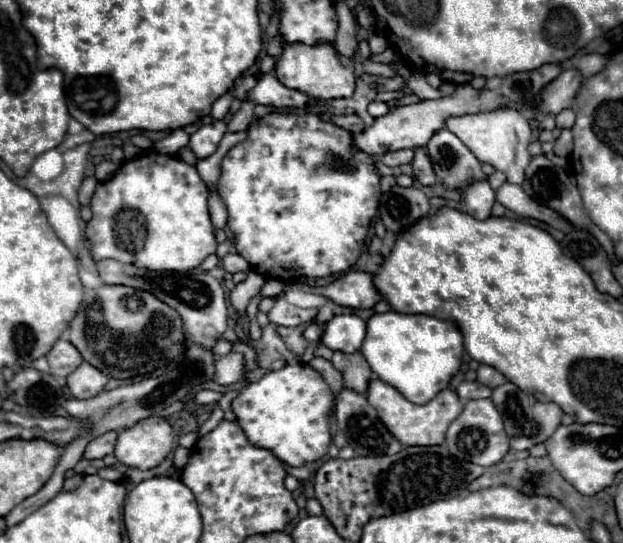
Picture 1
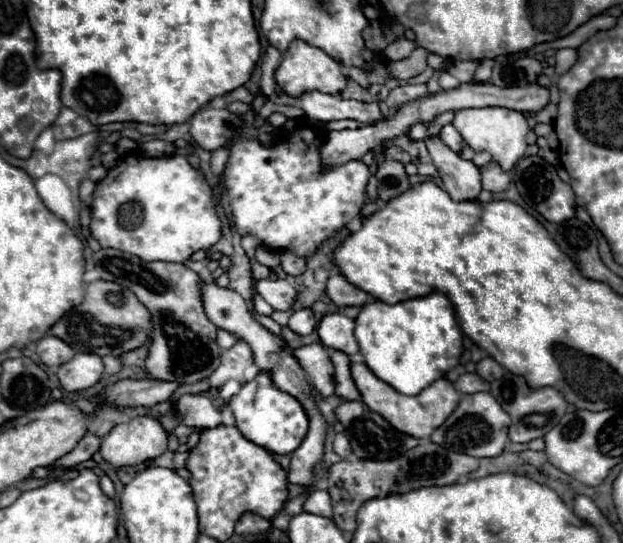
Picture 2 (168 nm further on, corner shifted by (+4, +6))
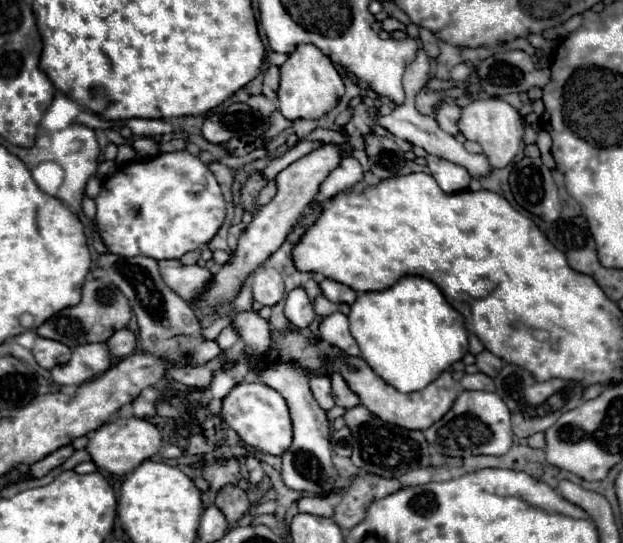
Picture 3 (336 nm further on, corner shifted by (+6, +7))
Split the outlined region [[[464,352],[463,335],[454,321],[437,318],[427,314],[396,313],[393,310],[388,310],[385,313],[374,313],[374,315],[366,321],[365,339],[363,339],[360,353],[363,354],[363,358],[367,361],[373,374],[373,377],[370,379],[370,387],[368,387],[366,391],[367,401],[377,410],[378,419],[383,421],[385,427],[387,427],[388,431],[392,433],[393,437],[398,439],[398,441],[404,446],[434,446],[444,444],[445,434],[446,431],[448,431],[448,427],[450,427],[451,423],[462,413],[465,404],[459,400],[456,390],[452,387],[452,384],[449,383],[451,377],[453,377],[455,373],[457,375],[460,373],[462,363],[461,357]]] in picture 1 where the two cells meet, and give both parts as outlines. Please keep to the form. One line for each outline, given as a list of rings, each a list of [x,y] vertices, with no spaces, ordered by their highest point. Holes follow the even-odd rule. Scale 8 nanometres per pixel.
[[[393,310],[374,313],[366,321],[365,339],[360,349],[373,377],[392,385],[416,405],[424,405],[439,391],[452,387],[449,381],[455,373],[459,375],[464,352],[463,335],[454,321]]]
[[[372,377],[366,397],[369,404],[377,410],[378,419],[383,421],[388,431],[404,446],[434,446],[445,442],[445,434],[451,423],[457,419],[464,408],[453,387],[439,391],[437,395],[424,405],[416,405],[405,399],[395,387]]]

